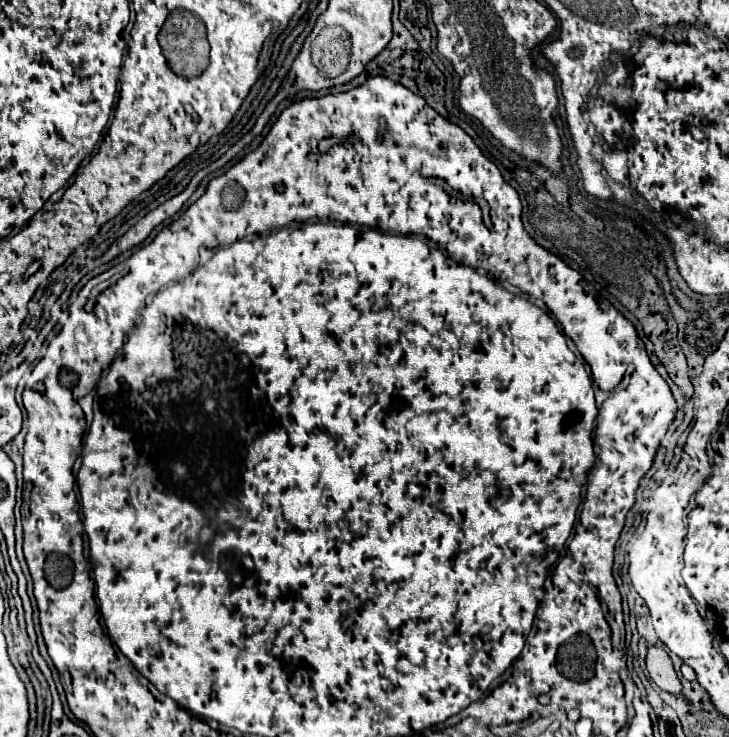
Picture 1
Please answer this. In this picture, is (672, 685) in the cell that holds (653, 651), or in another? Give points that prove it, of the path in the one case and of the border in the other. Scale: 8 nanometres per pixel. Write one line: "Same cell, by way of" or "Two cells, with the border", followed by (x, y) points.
Same cell, by way of (661, 668)

